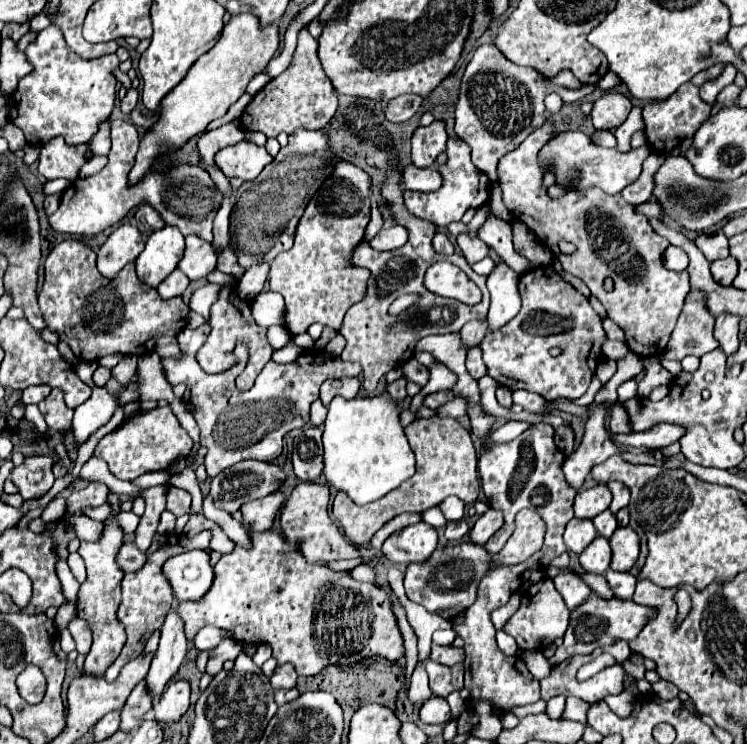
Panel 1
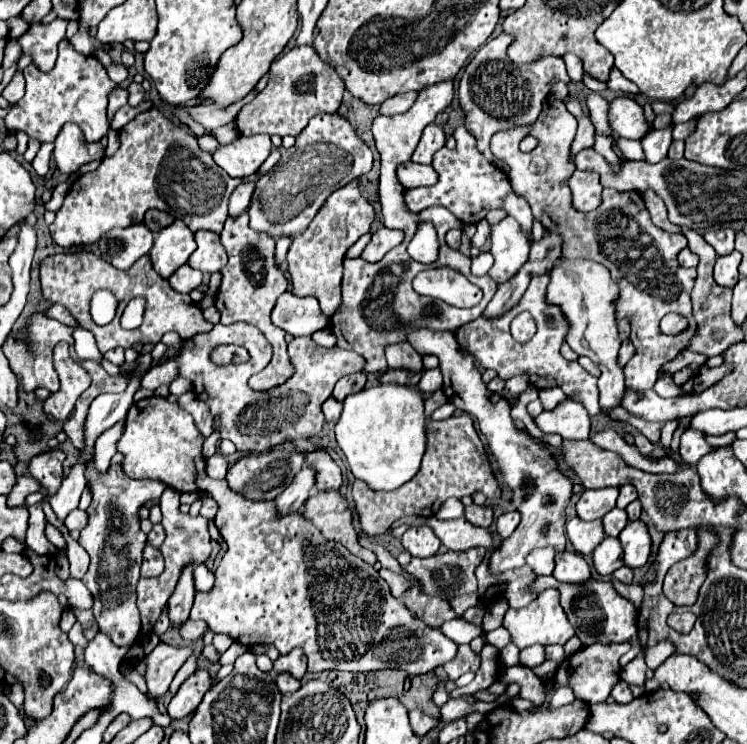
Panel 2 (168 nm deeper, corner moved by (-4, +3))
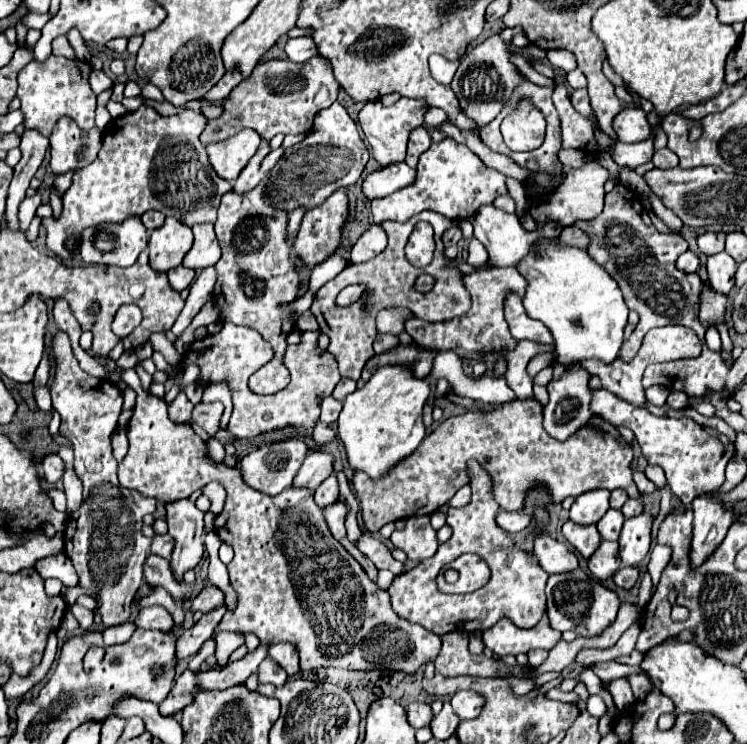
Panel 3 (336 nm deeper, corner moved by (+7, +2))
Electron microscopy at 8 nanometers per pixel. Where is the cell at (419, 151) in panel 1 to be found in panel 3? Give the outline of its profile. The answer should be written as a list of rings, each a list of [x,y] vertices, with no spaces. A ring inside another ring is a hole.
[[[416,128],[412,134],[410,134],[410,142],[408,142],[408,156],[406,156],[406,164],[410,168],[416,168],[418,164],[418,158],[422,152],[426,152],[432,144],[432,138],[430,134],[424,130],[424,128]]]

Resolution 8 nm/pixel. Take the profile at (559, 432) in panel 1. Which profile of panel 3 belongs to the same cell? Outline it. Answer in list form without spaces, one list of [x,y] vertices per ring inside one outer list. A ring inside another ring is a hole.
[[[566,370],[548,384],[550,402],[544,408],[544,428],[556,440],[570,438],[594,416],[590,410],[592,390],[586,370]]]

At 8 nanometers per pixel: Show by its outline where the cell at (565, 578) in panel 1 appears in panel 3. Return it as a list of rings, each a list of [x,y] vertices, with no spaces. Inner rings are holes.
[[[546,532],[536,534],[532,554],[548,574],[572,572],[572,568],[578,568],[578,558],[574,552]]]

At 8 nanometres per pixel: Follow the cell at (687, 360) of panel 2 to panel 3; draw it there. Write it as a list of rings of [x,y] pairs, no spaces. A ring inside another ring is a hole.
[[[711,326],[709,329],[706,331],[705,334],[705,344],[714,351],[721,350],[722,348],[722,342],[720,338],[720,334],[716,327]]]

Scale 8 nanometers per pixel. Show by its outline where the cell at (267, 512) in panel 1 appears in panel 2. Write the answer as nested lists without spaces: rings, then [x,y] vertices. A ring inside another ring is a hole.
[[[303,467],[301,473],[295,475],[293,483],[291,483],[283,493],[279,493],[279,495],[273,499],[279,517],[283,517],[283,515],[291,515],[291,513],[299,511],[299,507],[303,507],[303,503],[305,503],[307,497],[311,495],[309,491],[311,491],[313,485],[315,485],[313,469]]]

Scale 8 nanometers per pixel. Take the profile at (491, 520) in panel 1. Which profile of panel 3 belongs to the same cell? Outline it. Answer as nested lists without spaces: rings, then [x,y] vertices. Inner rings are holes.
[[[500,510],[496,522],[508,534],[516,534],[516,532],[520,532],[520,530],[524,530],[524,528],[528,528],[532,524],[532,516],[528,516],[524,512],[506,512],[506,510]]]

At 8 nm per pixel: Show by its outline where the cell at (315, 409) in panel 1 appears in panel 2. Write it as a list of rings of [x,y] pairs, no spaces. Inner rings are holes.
[[[329,397],[329,399],[323,403],[325,421],[337,421],[337,419],[339,419],[339,415],[341,415],[341,409],[343,409],[343,405],[341,405],[337,399]]]

